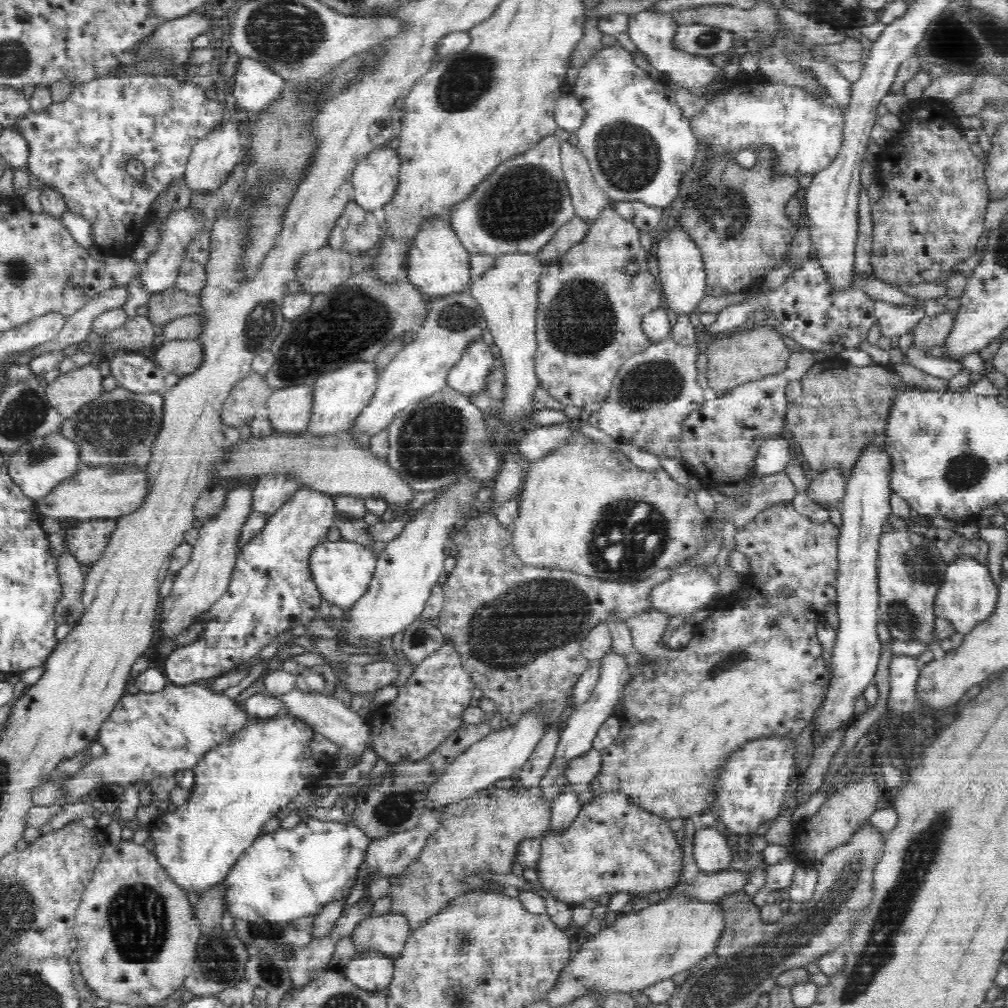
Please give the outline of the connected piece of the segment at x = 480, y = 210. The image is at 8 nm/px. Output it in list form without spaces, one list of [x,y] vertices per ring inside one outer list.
[[[548,135],[540,139],[534,148],[499,164],[492,175],[475,188],[472,196],[468,196],[467,200],[462,200],[451,209],[448,220],[470,254],[500,256],[522,251],[537,256],[537,252],[548,244],[558,229],[574,216],[575,208],[561,168],[561,143],[556,135]]]

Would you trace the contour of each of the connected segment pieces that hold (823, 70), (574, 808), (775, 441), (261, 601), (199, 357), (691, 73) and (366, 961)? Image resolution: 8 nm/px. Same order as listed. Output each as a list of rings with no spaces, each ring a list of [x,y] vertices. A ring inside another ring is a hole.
[[[811,61],[810,68],[816,74],[816,78],[827,89],[832,103],[844,114],[844,108],[848,108],[848,92],[851,92],[851,83],[832,64],[820,61]]]
[[[569,785],[556,796],[552,802],[552,813],[549,830],[562,834],[574,822],[582,806],[579,804],[578,793],[574,786]]]
[[[770,437],[757,450],[753,475],[763,477],[783,471],[790,460],[790,445],[785,437]]]
[[[300,486],[274,514],[268,516],[268,522],[260,534],[240,550],[229,592],[198,619],[206,623],[204,632],[192,644],[174,649],[164,662],[164,675],[170,685],[206,683],[248,665],[276,636],[290,632],[295,626],[305,626],[318,614],[323,596],[312,579],[310,558],[317,547],[327,542],[328,531],[337,520],[336,512],[332,494]]]
[[[198,338],[164,341],[157,348],[154,361],[162,367],[165,374],[170,372],[179,376],[192,374],[204,360],[204,345]]]
[[[650,8],[630,16],[626,31],[638,51],[644,53],[649,64],[654,66],[655,73],[663,75],[682,89],[707,87],[719,78],[723,79],[723,68],[712,64],[710,57],[696,56],[674,48],[672,42],[678,26],[670,14],[659,14]]]
[[[357,952],[346,963],[342,973],[358,988],[370,992],[385,992],[394,976],[393,958],[380,952]]]

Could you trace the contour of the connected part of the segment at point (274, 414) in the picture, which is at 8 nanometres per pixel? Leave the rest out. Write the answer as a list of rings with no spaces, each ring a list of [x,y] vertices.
[[[306,384],[279,386],[265,406],[275,432],[299,434],[306,430],[313,407],[313,387]]]

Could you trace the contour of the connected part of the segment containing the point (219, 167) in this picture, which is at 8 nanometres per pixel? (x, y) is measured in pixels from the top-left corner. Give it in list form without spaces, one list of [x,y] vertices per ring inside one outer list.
[[[224,122],[220,128],[216,128],[210,135],[204,136],[204,139],[198,140],[192,147],[190,156],[188,157],[184,181],[188,184],[188,188],[194,193],[210,193],[221,188],[231,171],[234,170],[236,163],[241,155],[241,138],[237,124]]]

